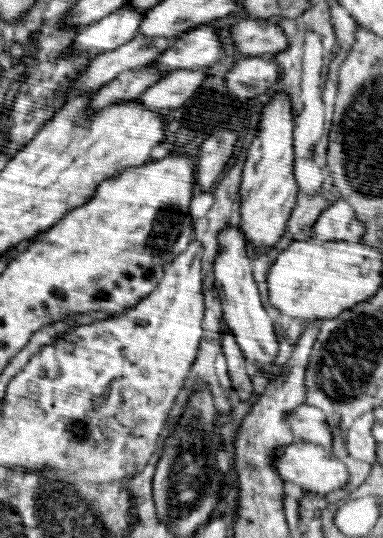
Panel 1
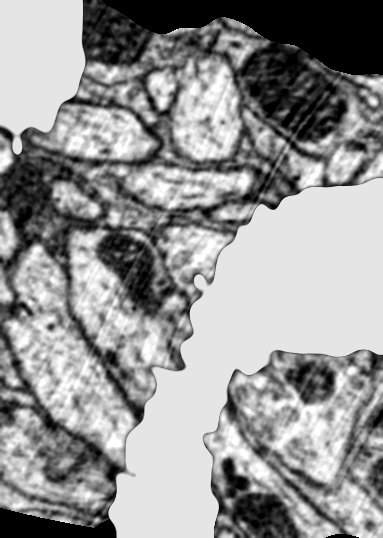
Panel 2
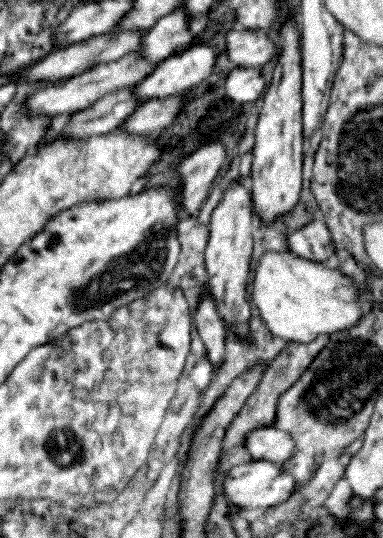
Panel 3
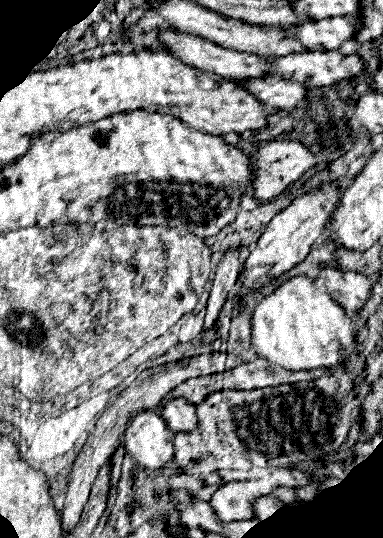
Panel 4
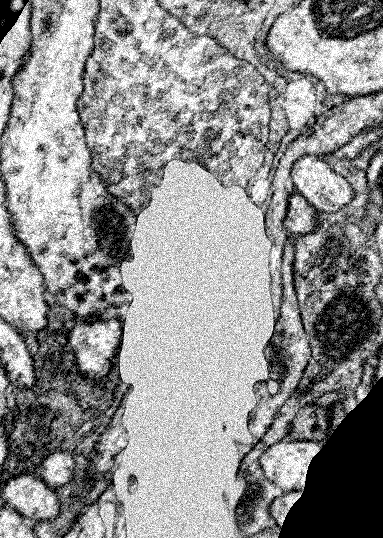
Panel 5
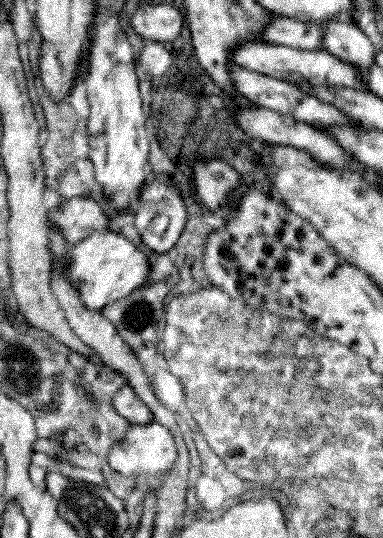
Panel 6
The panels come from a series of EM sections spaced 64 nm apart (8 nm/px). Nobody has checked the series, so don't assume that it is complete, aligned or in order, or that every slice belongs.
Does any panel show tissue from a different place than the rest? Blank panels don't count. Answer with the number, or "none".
none

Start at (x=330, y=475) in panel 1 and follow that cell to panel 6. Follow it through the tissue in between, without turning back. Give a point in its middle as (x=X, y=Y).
(x=147, y=450)

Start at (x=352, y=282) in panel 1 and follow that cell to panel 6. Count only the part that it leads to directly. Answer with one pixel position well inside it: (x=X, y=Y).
(x=111, y=271)

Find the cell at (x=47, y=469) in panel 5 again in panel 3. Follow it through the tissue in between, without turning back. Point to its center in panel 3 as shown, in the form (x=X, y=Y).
(x=245, y=84)

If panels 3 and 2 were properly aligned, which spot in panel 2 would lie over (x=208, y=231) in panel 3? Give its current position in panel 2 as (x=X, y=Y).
(x=131, y=205)

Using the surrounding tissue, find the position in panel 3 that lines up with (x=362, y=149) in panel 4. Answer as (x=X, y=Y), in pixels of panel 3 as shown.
(x=250, y=115)

